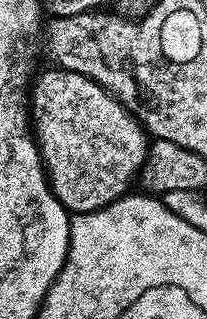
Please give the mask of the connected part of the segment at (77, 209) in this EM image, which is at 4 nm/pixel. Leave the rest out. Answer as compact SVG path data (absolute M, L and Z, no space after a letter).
M47 67L40 77L38 74L29 86L29 116L51 190L67 208L68 214L97 211L124 196L132 188L131 180L134 182L140 176L147 161L147 130L112 93L100 87L93 79L75 71Z

